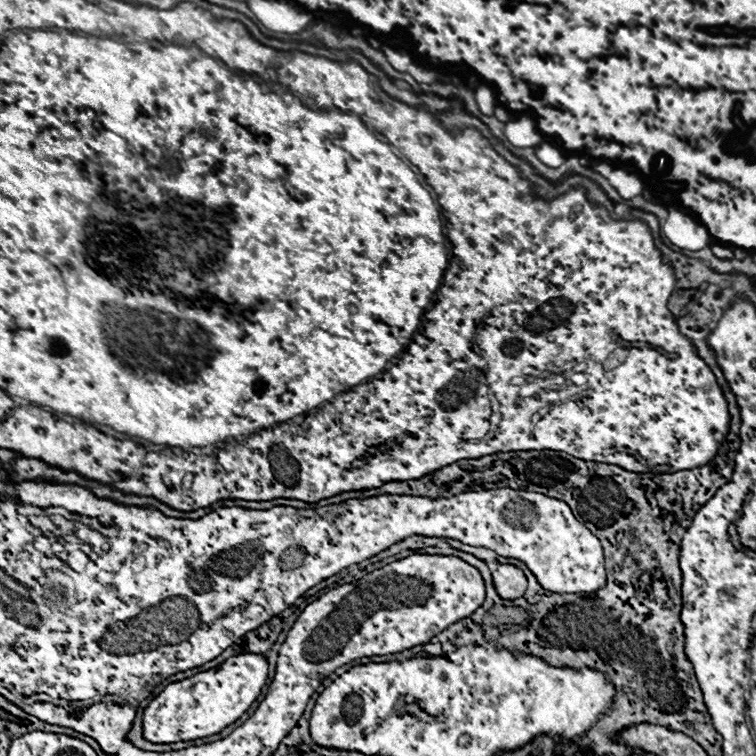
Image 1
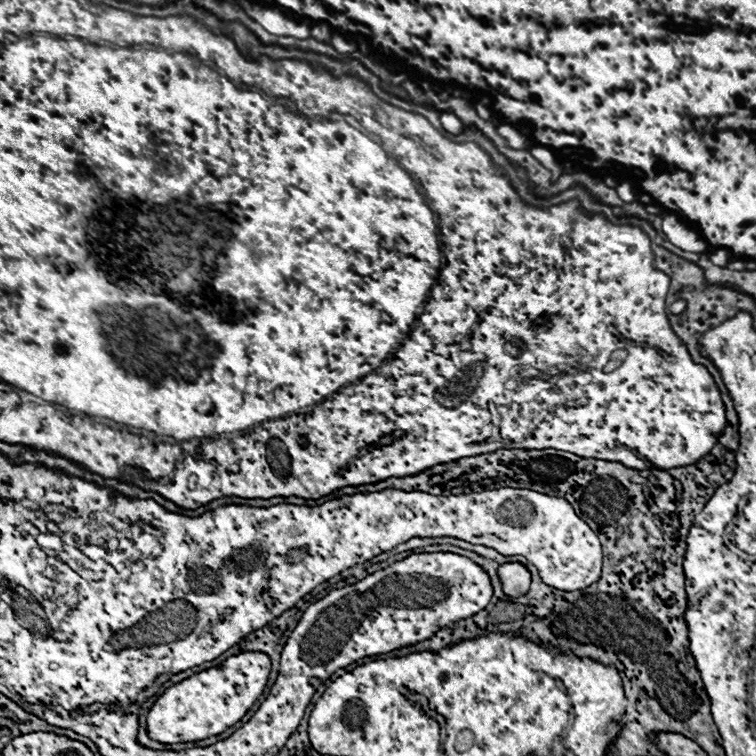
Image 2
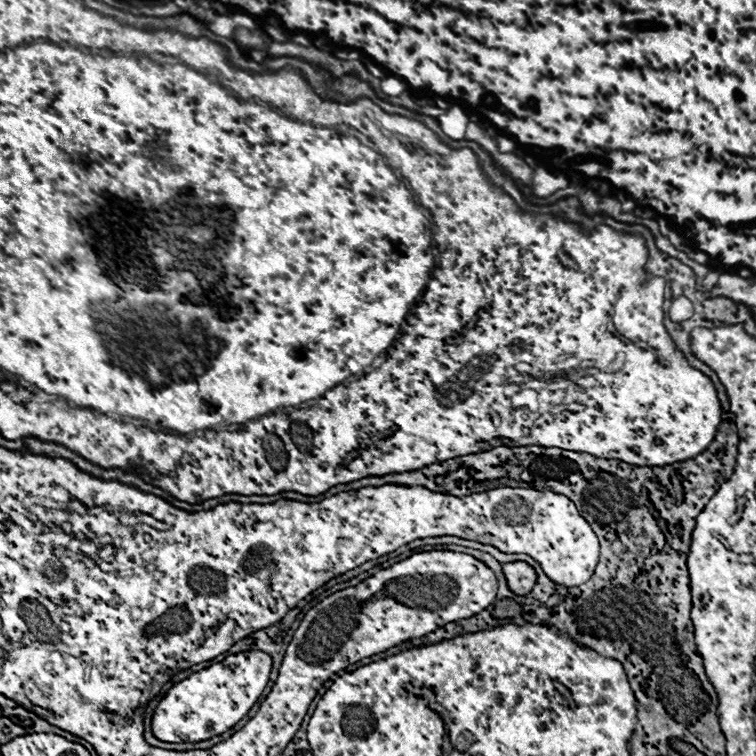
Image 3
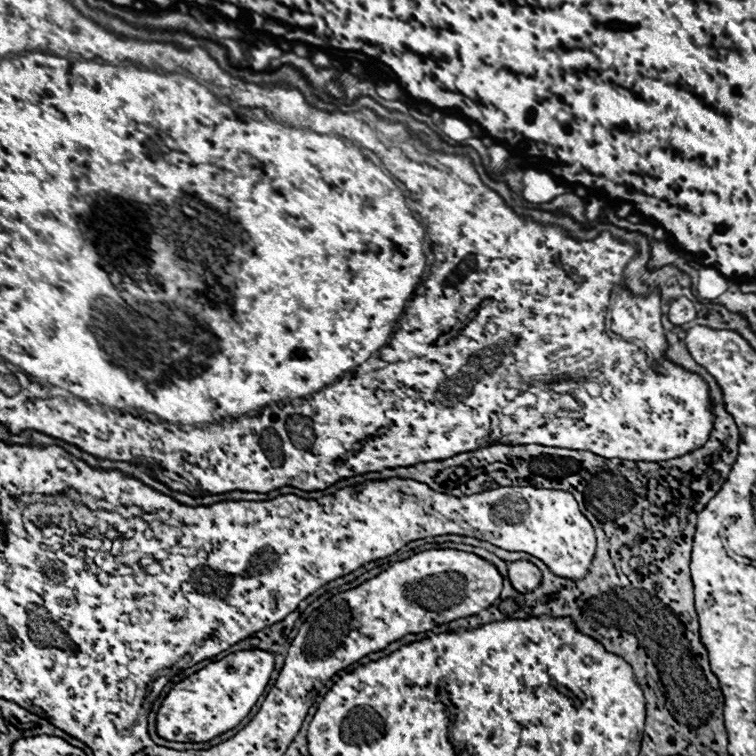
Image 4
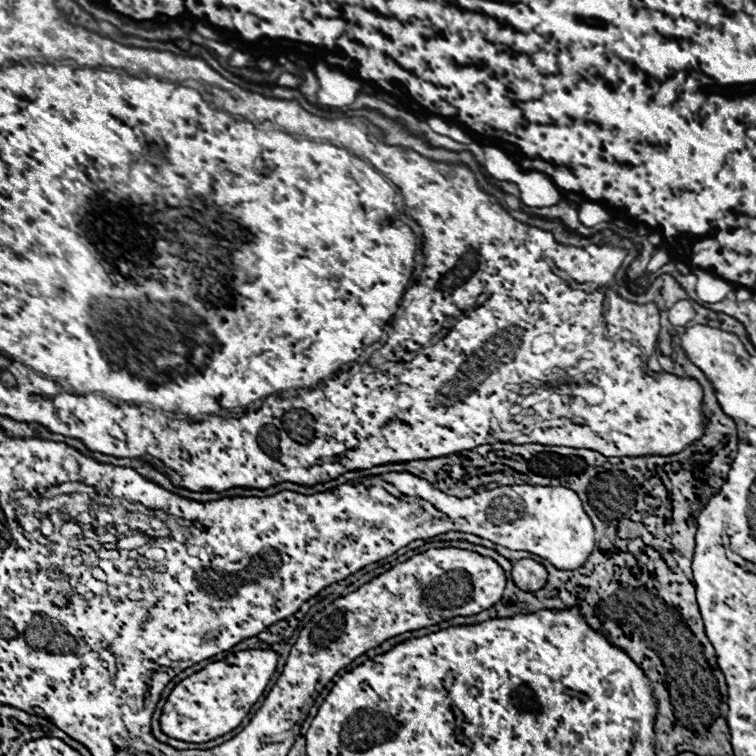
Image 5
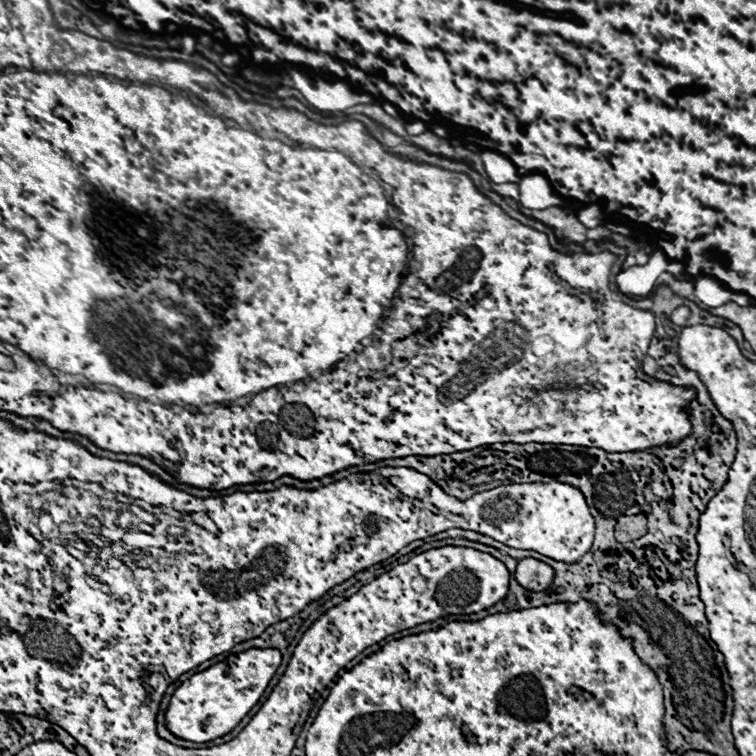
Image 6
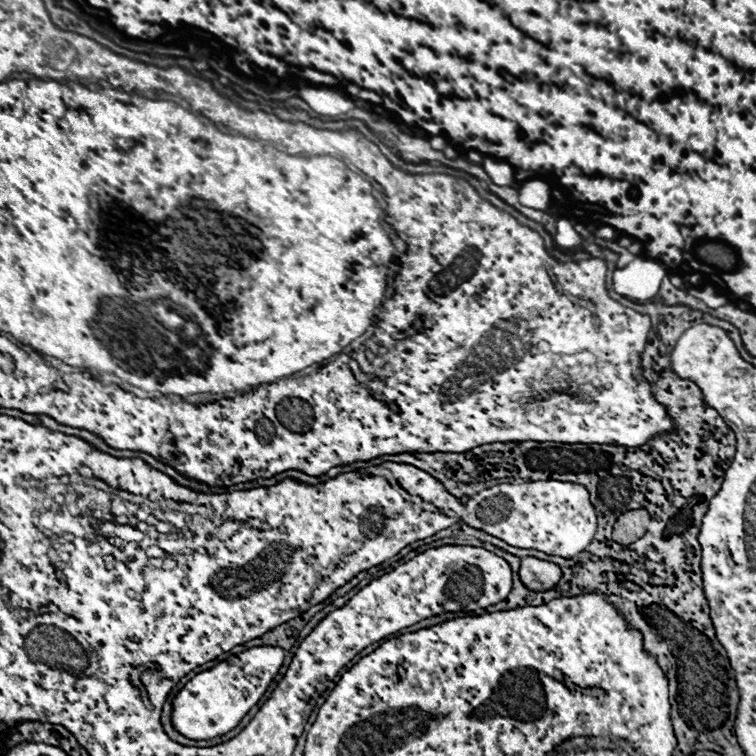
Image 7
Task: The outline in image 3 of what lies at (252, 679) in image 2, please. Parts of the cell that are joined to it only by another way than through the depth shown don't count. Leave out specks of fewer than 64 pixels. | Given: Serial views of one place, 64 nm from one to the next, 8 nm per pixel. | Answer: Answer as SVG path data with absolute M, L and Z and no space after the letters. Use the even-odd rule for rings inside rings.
M262 650L230 654L218 664L174 684L152 716L152 732L162 742L202 742L230 730L258 702L268 684L272 656Z

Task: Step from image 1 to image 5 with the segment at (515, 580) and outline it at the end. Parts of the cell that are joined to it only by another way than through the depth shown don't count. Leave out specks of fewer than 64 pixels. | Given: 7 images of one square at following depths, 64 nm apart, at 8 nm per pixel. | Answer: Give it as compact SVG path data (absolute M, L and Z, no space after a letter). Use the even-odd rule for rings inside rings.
M522 558L522 560L514 562L512 580L514 580L514 584L518 584L518 588L526 588L528 592L538 590L538 588L544 588L544 584L548 580L548 570L542 564L538 564L536 560Z

